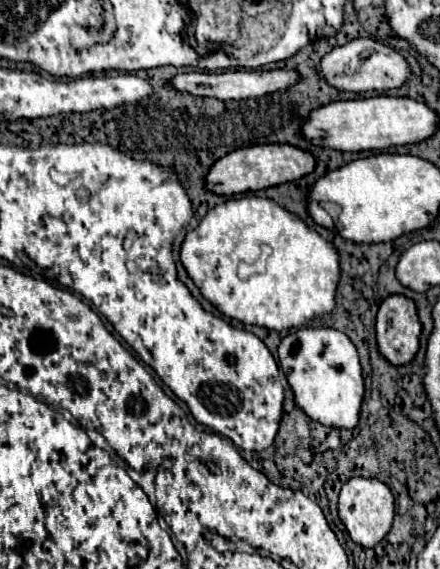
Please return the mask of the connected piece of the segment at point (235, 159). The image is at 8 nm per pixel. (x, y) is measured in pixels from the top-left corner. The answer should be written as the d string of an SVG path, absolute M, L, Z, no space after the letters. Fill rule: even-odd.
M265 144L265 146L241 148L221 160L217 160L217 164L213 164L213 168L209 170L209 176L207 176L207 188L221 196L257 192L263 188L299 180L301 176L311 174L315 170L315 164L317 162L311 152L289 146L289 144Z

